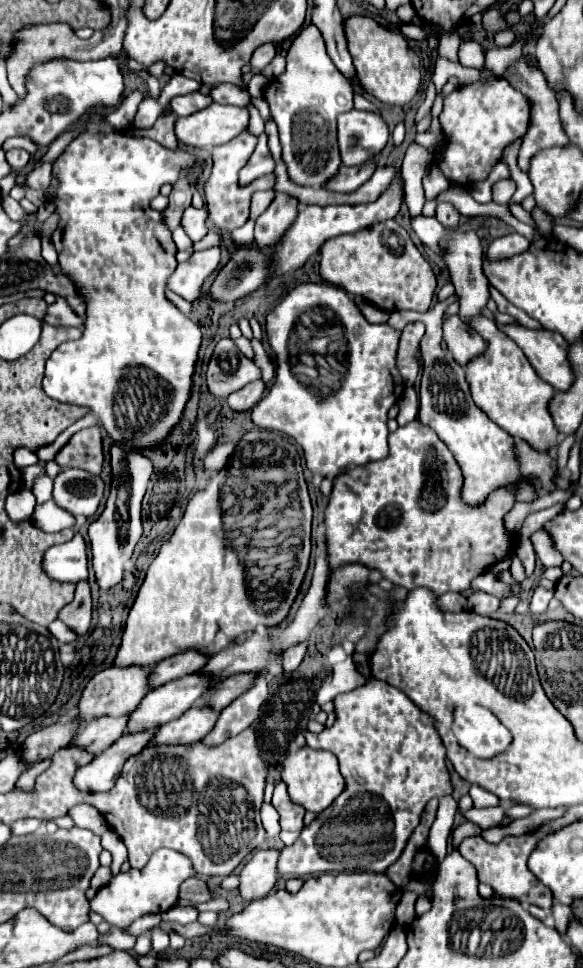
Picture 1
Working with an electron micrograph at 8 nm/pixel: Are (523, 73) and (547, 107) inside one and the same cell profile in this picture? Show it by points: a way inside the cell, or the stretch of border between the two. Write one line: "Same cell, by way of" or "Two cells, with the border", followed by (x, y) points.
Same cell, by way of (539, 92)

